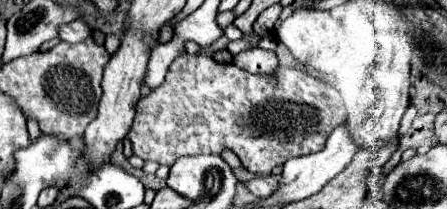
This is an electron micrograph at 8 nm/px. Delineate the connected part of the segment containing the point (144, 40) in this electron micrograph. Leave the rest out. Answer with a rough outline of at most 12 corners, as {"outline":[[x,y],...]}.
{"outline":[[127,31],[105,65],[83,155],[109,161],[133,125],[159,39]]}

